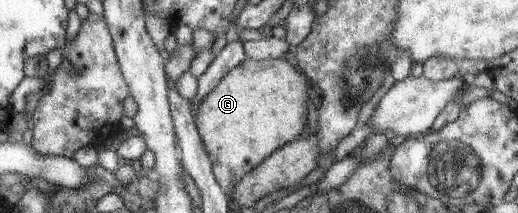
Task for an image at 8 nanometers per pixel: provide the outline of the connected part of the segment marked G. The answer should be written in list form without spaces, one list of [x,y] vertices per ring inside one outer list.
[[[246,57],[231,68],[196,105],[194,124],[211,164],[212,174],[226,195],[233,191],[244,175],[248,175],[274,151],[297,138],[295,134],[301,132],[305,122],[305,100],[305,76],[299,74],[293,66],[289,66],[284,58],[255,61]]]

